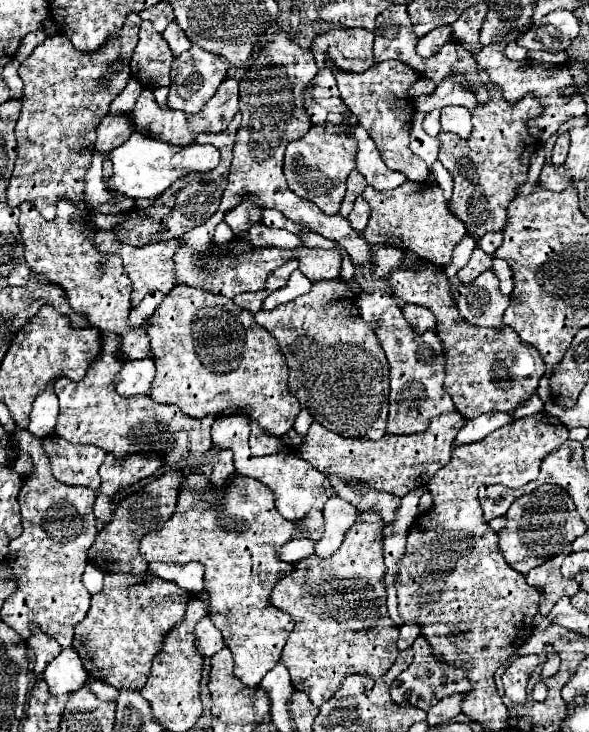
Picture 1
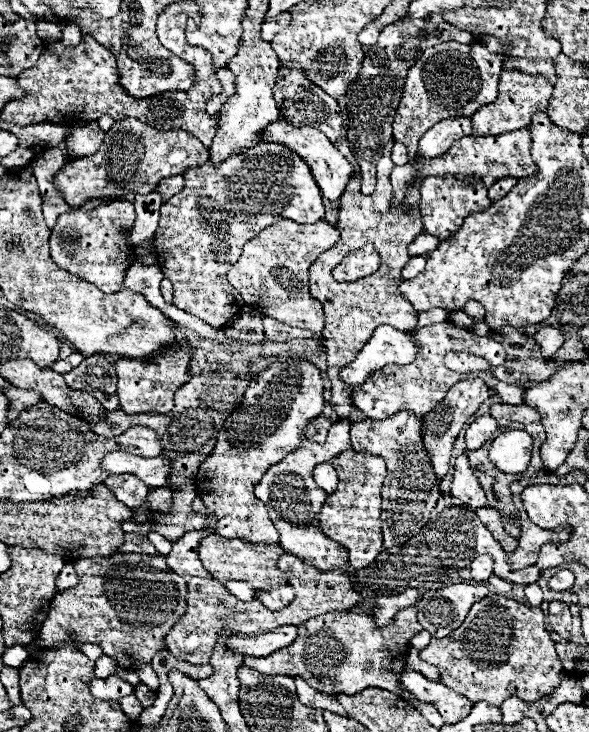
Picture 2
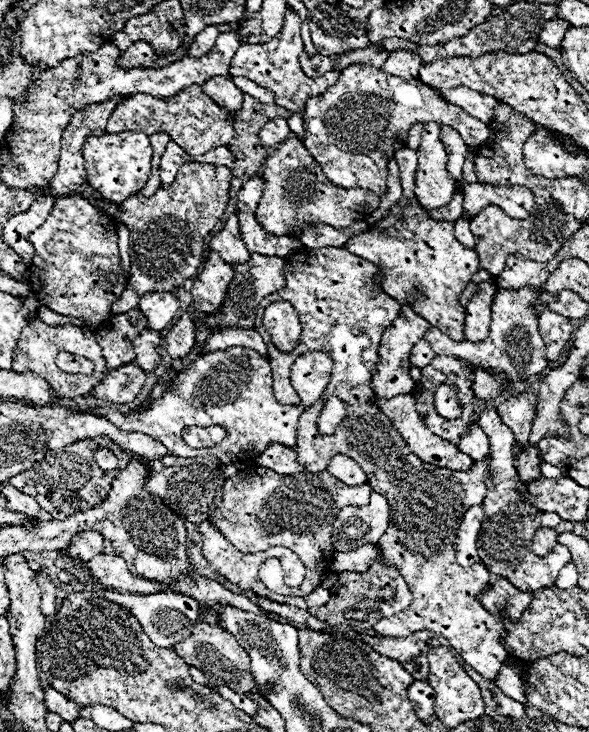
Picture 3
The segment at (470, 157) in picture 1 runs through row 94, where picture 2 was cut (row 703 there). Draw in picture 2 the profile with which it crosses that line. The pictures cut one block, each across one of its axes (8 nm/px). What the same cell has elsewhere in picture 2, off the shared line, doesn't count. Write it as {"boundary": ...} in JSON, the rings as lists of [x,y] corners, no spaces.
{"boundary":[[[488,594],[484,600],[476,602],[460,628],[450,632],[446,638],[432,638],[430,646],[420,652],[420,658],[440,670],[440,682],[448,688],[454,688],[458,694],[466,696],[472,702],[488,702],[492,706],[500,706],[510,696],[518,696],[520,700],[532,704],[542,696],[552,694],[562,678],[566,676],[556,650],[554,640],[544,628],[544,614],[536,606],[526,606],[516,600]]]}

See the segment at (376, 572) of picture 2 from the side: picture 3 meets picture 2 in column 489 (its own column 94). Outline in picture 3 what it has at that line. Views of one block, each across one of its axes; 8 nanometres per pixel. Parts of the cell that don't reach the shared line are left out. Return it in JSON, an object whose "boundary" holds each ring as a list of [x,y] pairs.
{"boundary":[[[86,530],[72,538],[68,552],[72,556],[80,556],[82,560],[90,560],[90,556],[96,556],[98,552],[102,552],[102,548],[104,548],[102,534],[96,530]]]}

